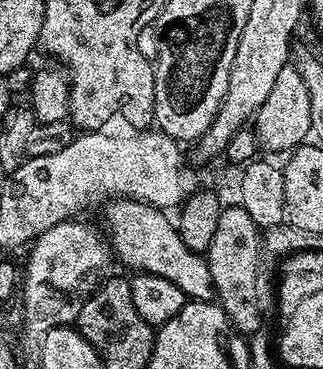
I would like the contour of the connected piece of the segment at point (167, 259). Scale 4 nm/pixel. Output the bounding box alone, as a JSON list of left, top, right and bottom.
[103,198,215,302]

